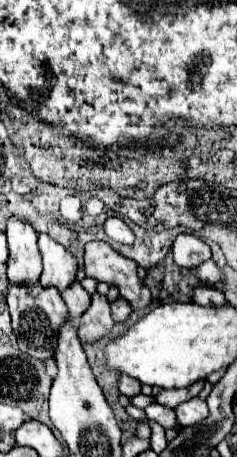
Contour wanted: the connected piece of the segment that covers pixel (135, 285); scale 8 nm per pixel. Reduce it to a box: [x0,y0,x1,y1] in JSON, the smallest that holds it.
[83,242,151,308]

